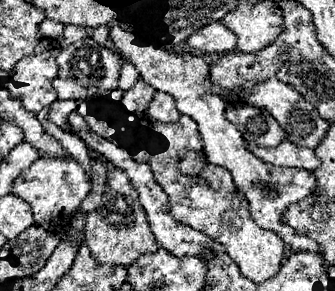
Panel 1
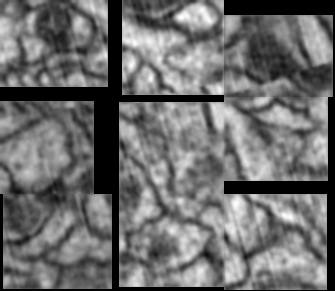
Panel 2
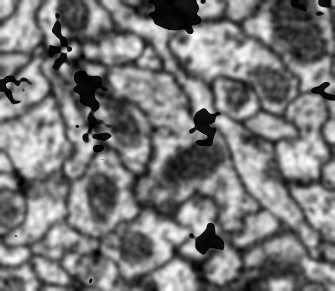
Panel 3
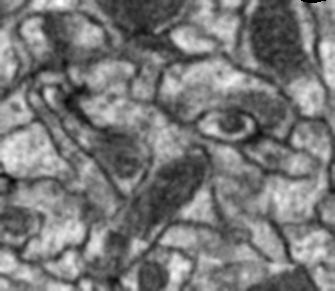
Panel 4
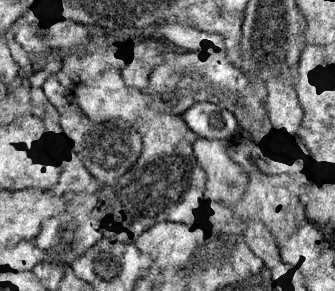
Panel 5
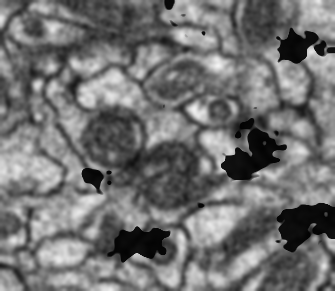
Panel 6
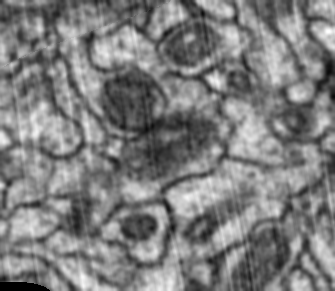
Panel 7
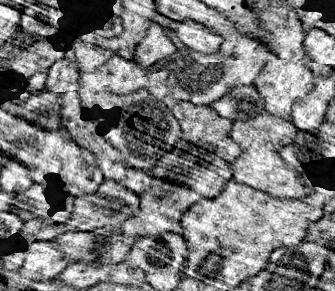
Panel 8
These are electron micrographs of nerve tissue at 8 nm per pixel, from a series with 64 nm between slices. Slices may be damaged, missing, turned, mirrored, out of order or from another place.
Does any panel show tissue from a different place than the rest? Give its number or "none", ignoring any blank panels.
none

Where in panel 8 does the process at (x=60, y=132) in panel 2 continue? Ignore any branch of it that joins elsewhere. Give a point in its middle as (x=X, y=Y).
(x=58, y=157)

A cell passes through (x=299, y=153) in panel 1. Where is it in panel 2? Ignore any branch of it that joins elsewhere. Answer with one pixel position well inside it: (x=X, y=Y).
(x=280, y=115)

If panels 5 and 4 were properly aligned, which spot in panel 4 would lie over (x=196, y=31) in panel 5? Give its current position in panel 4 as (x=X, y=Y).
(x=195, y=37)

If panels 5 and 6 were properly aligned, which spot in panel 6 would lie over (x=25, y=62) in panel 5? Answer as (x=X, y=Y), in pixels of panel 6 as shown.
(x=23, y=63)

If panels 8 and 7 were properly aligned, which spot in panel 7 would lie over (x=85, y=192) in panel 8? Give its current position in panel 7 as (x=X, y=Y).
(x=64, y=154)

